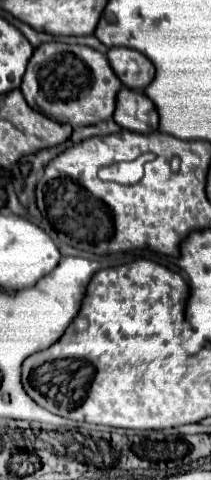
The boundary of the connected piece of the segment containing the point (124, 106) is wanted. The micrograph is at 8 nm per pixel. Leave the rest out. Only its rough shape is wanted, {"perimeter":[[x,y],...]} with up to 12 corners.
{"perimeter":[[122,87],[114,121],[136,133],[158,131],[154,103]]}

